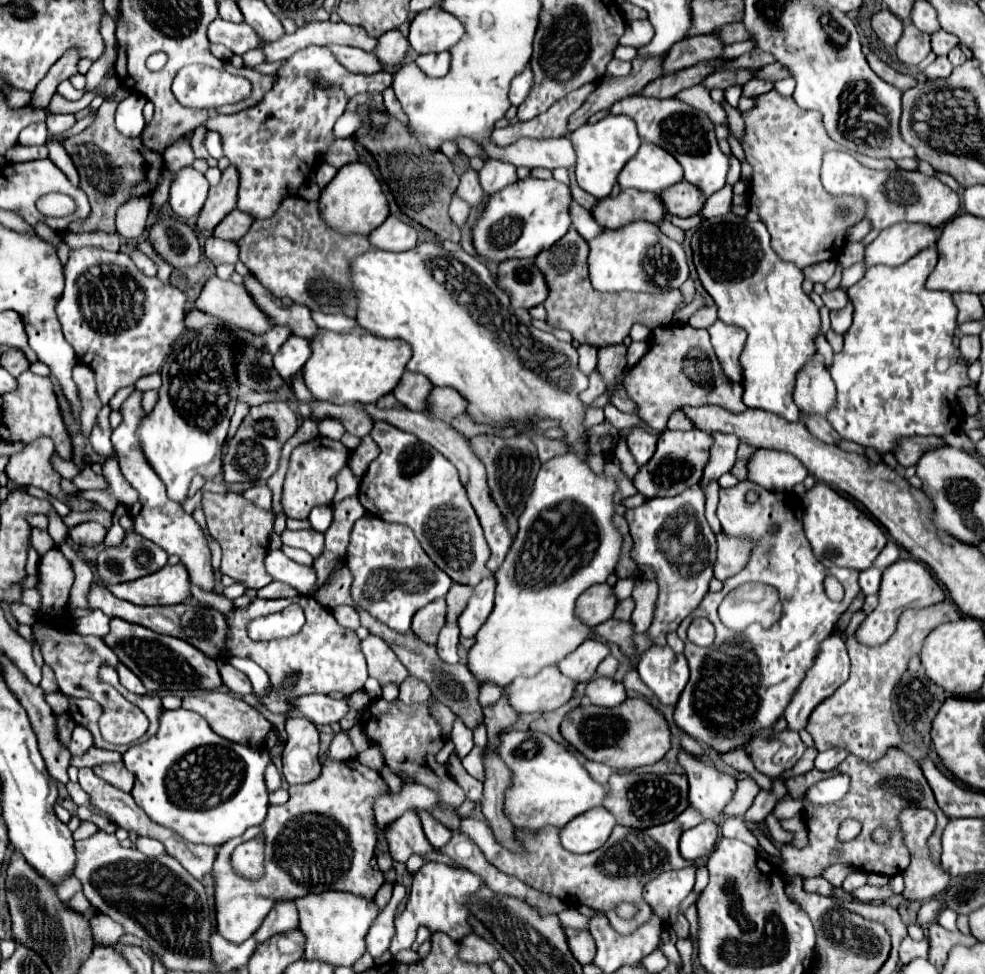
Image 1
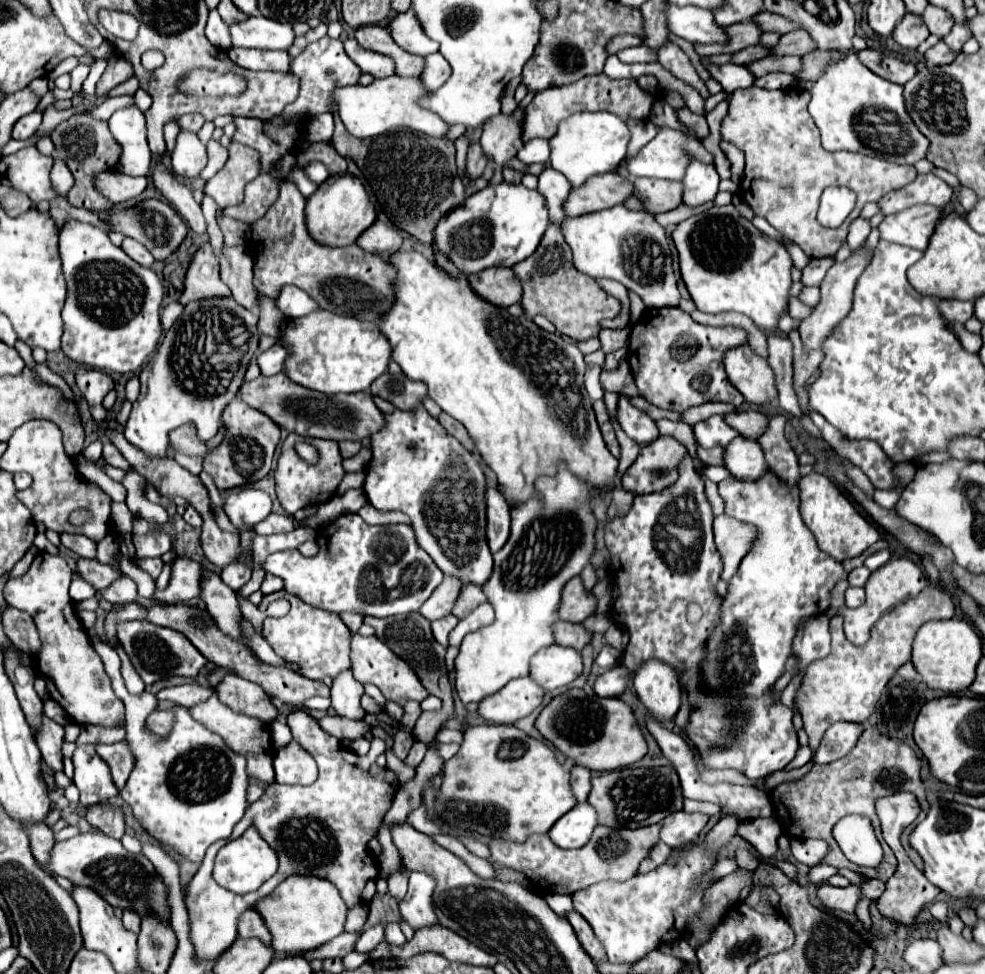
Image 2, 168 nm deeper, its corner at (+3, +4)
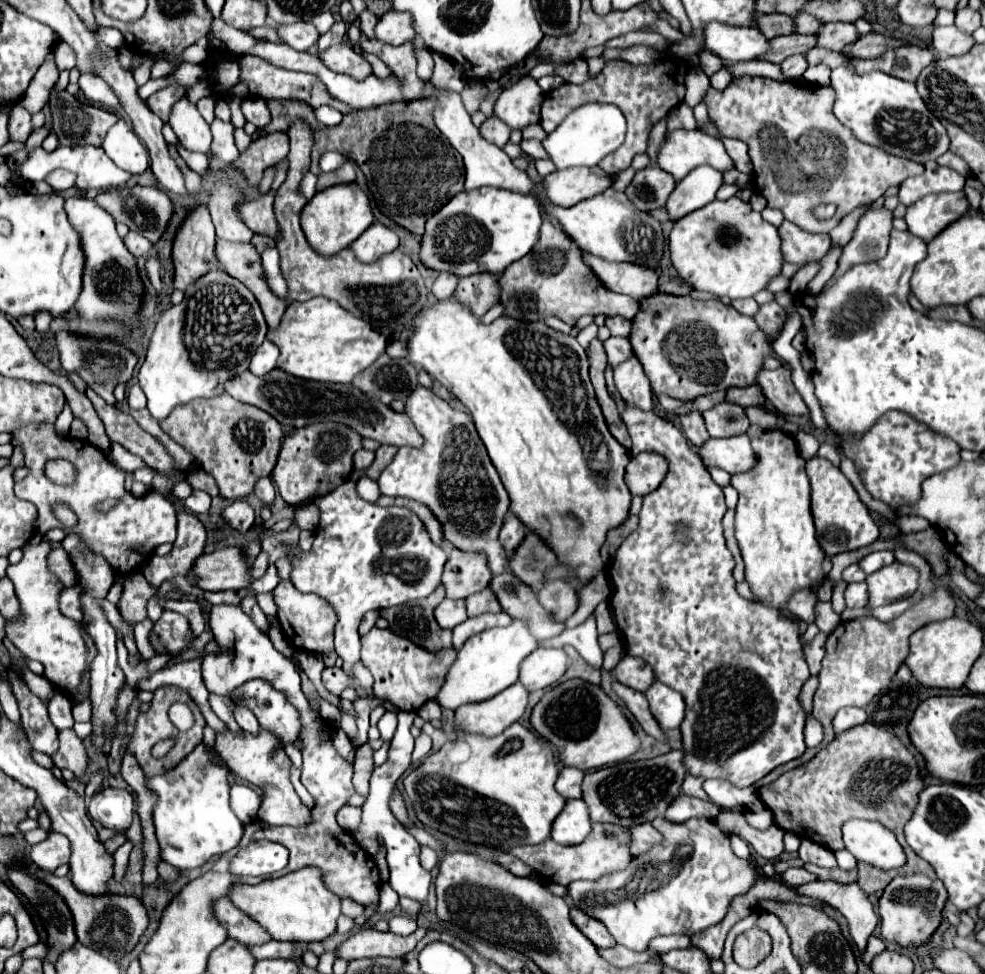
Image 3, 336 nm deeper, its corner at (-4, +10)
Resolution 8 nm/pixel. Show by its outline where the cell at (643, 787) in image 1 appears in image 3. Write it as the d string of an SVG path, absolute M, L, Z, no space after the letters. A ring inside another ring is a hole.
M672 750L664 756L638 762L622 762L610 768L586 772L582 784L582 800L590 808L592 822L610 822L632 828L636 824L652 822L656 816L664 816L666 808L680 796L682 782L688 774L684 768L684 754Z

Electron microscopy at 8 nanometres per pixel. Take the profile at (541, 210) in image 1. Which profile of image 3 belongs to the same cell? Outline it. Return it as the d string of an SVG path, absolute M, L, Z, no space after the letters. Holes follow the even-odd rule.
M482 186L456 194L426 222L420 258L438 272L470 276L478 272L502 274L512 262L526 256L540 238L542 214L534 196Z

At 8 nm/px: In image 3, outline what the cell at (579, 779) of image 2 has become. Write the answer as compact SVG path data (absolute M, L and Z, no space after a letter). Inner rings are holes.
M562 768L558 780L556 780L556 790L564 798L580 798L582 796L582 780L584 772L578 768Z

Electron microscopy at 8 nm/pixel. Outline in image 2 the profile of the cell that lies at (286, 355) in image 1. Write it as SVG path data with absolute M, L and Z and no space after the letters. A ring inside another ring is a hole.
M275 344L275 346L271 346L269 350L261 352L261 354L257 356L257 364L259 364L259 368L261 368L261 374L263 374L263 376L279 374L279 372L283 370L283 360L285 360L285 356L287 356L287 352L285 352L285 348L283 348L281 344Z

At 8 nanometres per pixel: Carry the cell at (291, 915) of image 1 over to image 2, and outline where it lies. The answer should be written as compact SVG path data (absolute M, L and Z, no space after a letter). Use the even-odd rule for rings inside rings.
M251 908L241 914L241 918L237 922L237 936L239 938L255 937L266 945L270 945L272 940L272 936L265 924L263 924L261 916L255 910L251 910Z

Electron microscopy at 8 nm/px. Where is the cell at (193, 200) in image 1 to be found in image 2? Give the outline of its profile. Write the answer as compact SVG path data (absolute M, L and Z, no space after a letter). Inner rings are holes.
M181 130L175 140L175 150L171 152L171 168L183 180L193 180L207 164L207 148L197 134Z

